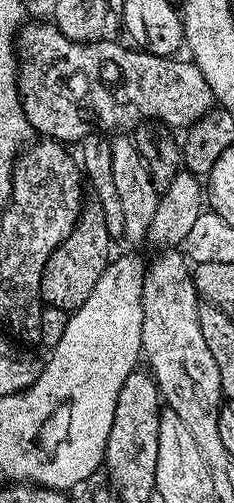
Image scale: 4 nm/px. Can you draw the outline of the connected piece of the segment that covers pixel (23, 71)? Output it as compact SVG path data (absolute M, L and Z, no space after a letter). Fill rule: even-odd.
M23 22L16 36L18 96L31 132L39 131L47 140L77 144L85 135L118 133L147 121L185 129L215 106L204 73L189 58L129 51L107 41L77 43L64 37L53 22L30 22Z

